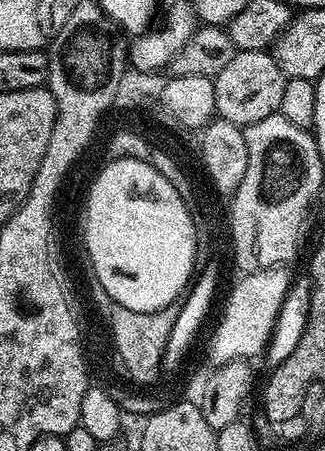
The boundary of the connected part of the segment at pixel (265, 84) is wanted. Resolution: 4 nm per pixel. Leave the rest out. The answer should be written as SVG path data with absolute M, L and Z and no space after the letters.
M237 51L229 65L214 77L217 115L226 121L247 126L275 115L281 106L285 75L269 51Z

